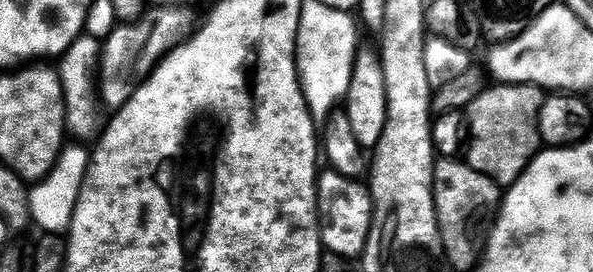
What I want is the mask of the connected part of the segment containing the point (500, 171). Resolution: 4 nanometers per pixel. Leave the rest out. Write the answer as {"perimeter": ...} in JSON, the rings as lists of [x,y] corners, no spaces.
{"perimeter":[[[497,83],[494,89],[484,89],[467,110],[467,164],[502,187],[517,182],[543,148],[539,113],[546,96],[546,90],[537,85]]]}

